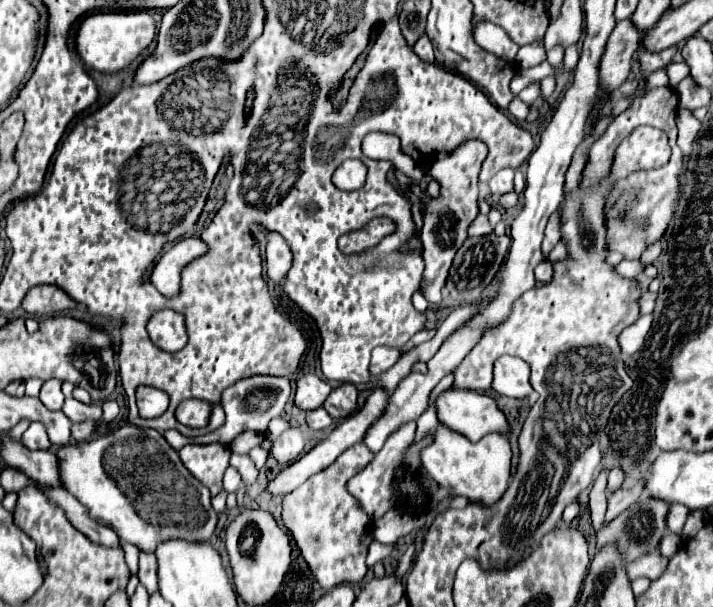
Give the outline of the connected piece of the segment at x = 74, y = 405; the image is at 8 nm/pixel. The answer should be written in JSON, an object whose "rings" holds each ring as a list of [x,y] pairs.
{"rings":[[[68,398],[64,402],[62,412],[74,424],[86,422],[86,420],[100,420],[102,418],[102,408],[98,404],[82,404],[82,402],[74,400],[74,398]]]}

